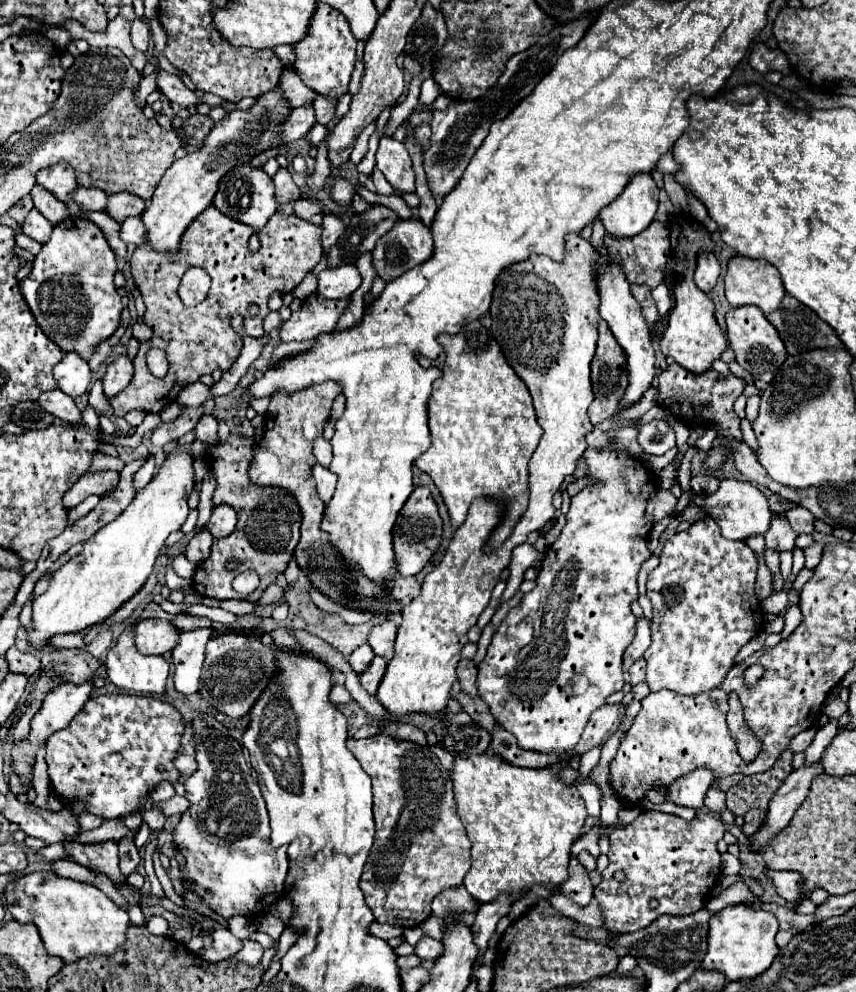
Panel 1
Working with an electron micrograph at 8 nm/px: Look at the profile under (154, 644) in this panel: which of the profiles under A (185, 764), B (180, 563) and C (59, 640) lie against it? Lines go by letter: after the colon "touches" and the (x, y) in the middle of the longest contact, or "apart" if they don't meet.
A: apart
B: apart
C: apart

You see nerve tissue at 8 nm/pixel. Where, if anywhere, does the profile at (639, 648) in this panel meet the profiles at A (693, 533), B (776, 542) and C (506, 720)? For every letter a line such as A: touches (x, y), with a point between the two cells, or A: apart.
A: touches (650, 639)
B: apart
C: touches (625, 650)

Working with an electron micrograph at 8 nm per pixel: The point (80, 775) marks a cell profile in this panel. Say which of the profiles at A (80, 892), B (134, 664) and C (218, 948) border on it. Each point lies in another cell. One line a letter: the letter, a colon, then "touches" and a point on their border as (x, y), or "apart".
A: apart
B: touches (143, 694)
C: apart

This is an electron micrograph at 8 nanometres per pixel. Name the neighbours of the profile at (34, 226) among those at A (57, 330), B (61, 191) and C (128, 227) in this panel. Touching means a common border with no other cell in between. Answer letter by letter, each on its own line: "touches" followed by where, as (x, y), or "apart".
A: touches (49, 236)
B: apart
C: apart

